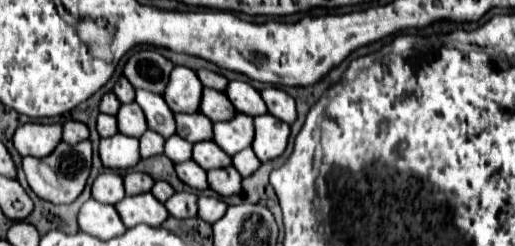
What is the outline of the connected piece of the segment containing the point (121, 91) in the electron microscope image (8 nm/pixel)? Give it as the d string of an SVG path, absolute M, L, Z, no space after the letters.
M123 75L117 77L117 81L113 85L113 93L117 95L117 99L121 103L131 103L135 99L135 89L133 89L133 85Z

